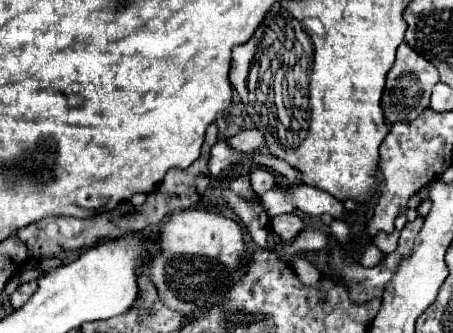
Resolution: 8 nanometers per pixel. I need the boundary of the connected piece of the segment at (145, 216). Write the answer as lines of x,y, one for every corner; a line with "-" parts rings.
212,123
206,129
206,139
202,145
202,155
198,157
198,161
194,165
190,165
188,169
172,169
170,173
166,173
164,181
160,183
156,193
150,193
146,203
140,207
132,207
130,203
122,203
118,205
114,211
110,213
102,213
96,215
88,221
82,219
74,219
74,217
46,217
38,223
28,225
26,229
20,229
16,233
16,237
22,237
22,241
26,241
32,257
38,259
50,259
50,257
58,257
62,255
62,251
78,251
78,249
86,249
96,245
98,241
106,241
106,239
118,239
126,233
146,233
154,227
158,227
158,223
164,221
164,217
172,215
174,211
182,211
182,209
190,209
196,207
196,203
200,201
202,193
206,191
208,183
210,183
210,171
208,171
208,155
212,145
218,141
218,129

